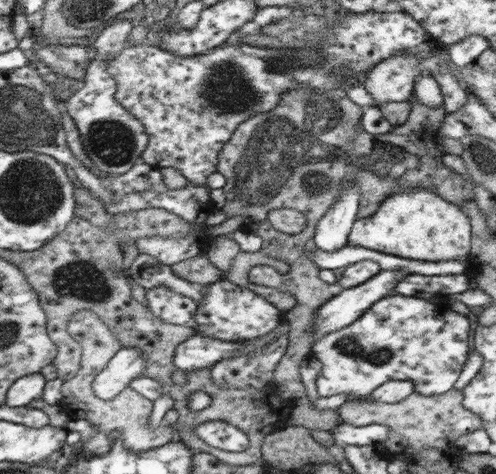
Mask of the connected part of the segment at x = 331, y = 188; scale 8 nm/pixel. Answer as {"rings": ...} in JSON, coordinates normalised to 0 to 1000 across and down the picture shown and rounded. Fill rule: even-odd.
{"rings":[[[633,188],[579,192],[567,200],[558,226],[492,253],[484,268],[472,276],[468,289],[452,302],[440,327],[438,363],[448,365],[458,380],[450,395],[456,428],[448,443],[458,458],[486,454],[490,466],[484,483],[518,494],[530,504],[526,534],[548,544],[560,536],[556,546],[573,549],[585,561],[585,572],[579,578],[569,578],[544,559],[514,559],[500,574],[500,591],[512,599],[560,608],[565,614],[579,612],[599,631],[599,652],[573,665],[573,673],[585,686],[585,698],[579,703],[583,726],[550,787],[552,810],[560,812],[560,829],[569,840],[577,840],[589,850],[617,829],[607,797],[605,766],[625,751],[629,728],[641,713],[641,707],[629,700],[635,660],[671,624],[665,618],[665,599],[641,582],[647,568],[615,538],[613,517],[621,504],[635,498],[641,464],[681,422],[685,401],[694,397],[694,384],[722,382],[726,437],[722,437],[720,458],[726,460],[754,451],[762,443],[762,435],[770,430],[770,422],[778,414],[786,414],[786,407],[835,397],[835,392],[867,397],[883,414],[899,418],[931,439],[935,439],[940,422],[960,424],[956,386],[938,382],[929,369],[897,352],[891,340],[893,323],[883,314],[879,281],[899,247],[897,226],[893,222],[885,226],[853,222],[845,217],[837,196],[829,200],[823,217],[829,224],[829,238],[810,264],[792,266],[790,276],[780,283],[750,285],[730,268],[728,251],[736,230],[712,217],[694,188],[663,188],[651,196]],[[567,437],[597,441],[605,449],[613,449],[619,462],[617,479],[605,492],[577,494],[548,479],[538,458],[538,445]]]}

